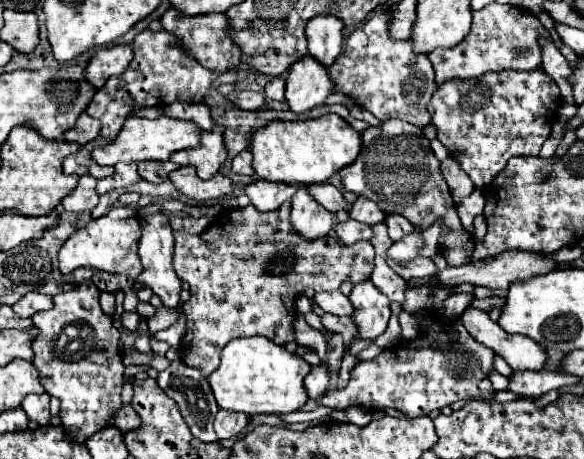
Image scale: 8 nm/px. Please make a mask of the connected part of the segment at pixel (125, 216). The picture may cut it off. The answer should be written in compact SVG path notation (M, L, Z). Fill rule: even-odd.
M112 208L106 216L92 220L88 226L74 232L66 244L62 246L58 260L60 260L60 272L70 274L74 268L94 268L102 272L112 274L124 274L128 278L136 278L142 272L142 264L138 258L138 240L142 236L138 216L132 208Z

